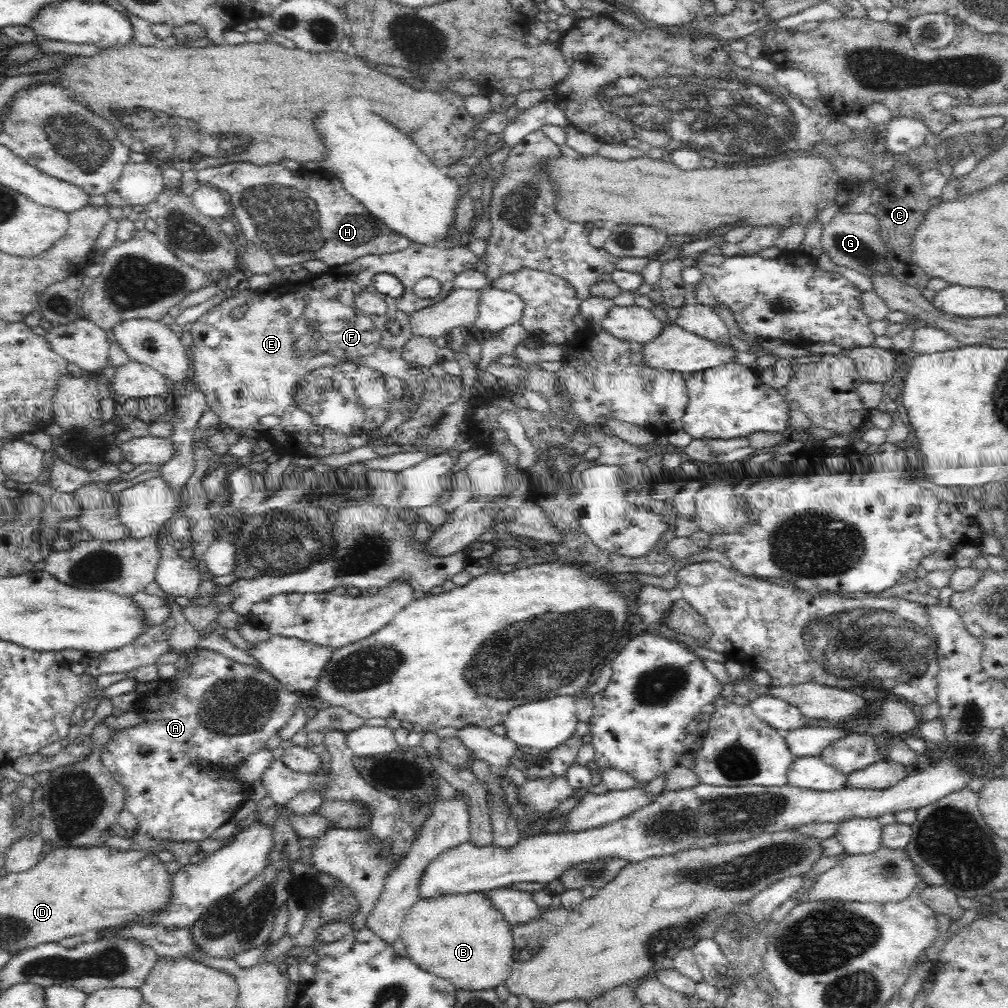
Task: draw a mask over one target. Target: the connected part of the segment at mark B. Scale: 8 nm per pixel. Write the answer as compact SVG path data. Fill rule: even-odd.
M482 892L418 900L404 917L399 936L414 964L469 991L494 991L514 964L511 925Z

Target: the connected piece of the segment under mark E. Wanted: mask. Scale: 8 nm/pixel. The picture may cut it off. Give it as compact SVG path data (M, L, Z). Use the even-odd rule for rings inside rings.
M412 242L408 245L406 250L400 252L394 252L384 255L366 255L348 264L342 266L331 267L325 273L316 275L310 280L304 280L299 283L288 282L283 285L278 285L270 288L267 292L257 293L251 292L250 289L242 291L234 291L228 298L223 300L219 305L210 308L206 313L202 314L198 319L193 322L191 327L190 337L192 338L192 344L189 347L191 354L191 375L194 381L194 389L200 389L204 391L204 397L206 397L206 408L212 409L215 413L218 413L218 418L222 423L230 429L245 430L251 433L258 433L260 430L268 432L268 438L276 446L280 448L281 453L291 453L294 456L310 456L310 458L326 458L330 454L344 454L344 452L350 452L354 448L360 448L360 446L376 445L370 444L370 442L376 442L376 440L390 440L390 434L396 431L396 428L405 422L406 414L402 412L390 412L386 414L385 422L374 431L374 436L370 436L368 433L353 435L346 437L342 434L336 435L329 430L322 430L322 428L314 425L309 414L306 414L303 410L297 407L297 404L293 403L293 388L296 383L310 371L316 371L317 368L337 365L340 360L328 353L321 352L314 357L308 355L308 351L311 349L316 350L314 342L314 335L310 331L310 327L306 325L306 318L302 315L304 306L315 299L330 299L336 300L342 303L344 306L355 307L355 299L358 294L362 292L370 292L376 296L379 293L372 285L372 278L376 274L386 273L396 276L400 283L403 285L404 293L401 298L390 298L388 296L380 296L387 304L387 313L382 316L369 315L373 320L374 325L378 328L381 334L380 346L368 356L363 356L356 360L358 365L368 365L376 371L380 371L384 375L384 385L386 385L386 391L390 393L390 399L392 395L399 396L402 390L408 390L412 388L422 390L422 380L417 376L408 373L414 365L406 361L402 357L402 348L408 339L412 336L410 331L410 316L412 312L416 312L421 308L427 307L429 304L438 303L444 296L450 294L453 290L453 278L458 276L460 272L474 268L476 264L483 262L483 257L476 257L474 252L470 250L468 246L455 246L447 249L440 249L436 245L424 245L416 244ZM422 278L436 278L440 282L442 291L438 297L430 299L430 301L418 299L414 293L414 284ZM243 304L248 305L248 309L245 311L242 318L233 318L230 316L233 308ZM388 318L396 318L400 325L402 325L402 332L398 336L386 332L384 325ZM262 416L278 416L280 418L280 425L278 427L272 427L270 429L262 428L259 424L259 418ZM312 434L319 434L323 437L324 444L322 446L310 445L307 442L307 438Z

